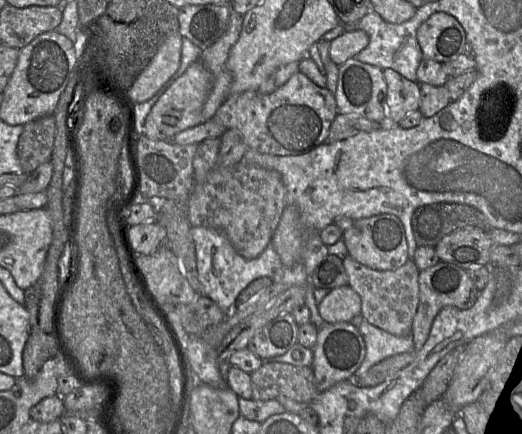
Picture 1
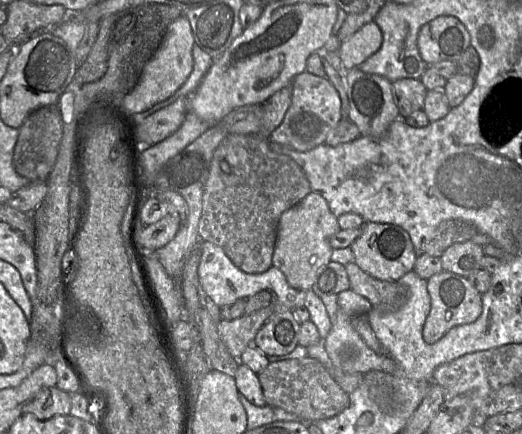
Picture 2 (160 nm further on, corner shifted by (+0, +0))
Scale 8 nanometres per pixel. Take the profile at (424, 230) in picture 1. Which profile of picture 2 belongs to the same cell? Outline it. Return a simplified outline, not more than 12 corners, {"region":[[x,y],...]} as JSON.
{"region":[[462,219],[442,221],[421,254],[440,257],[479,232]]}

